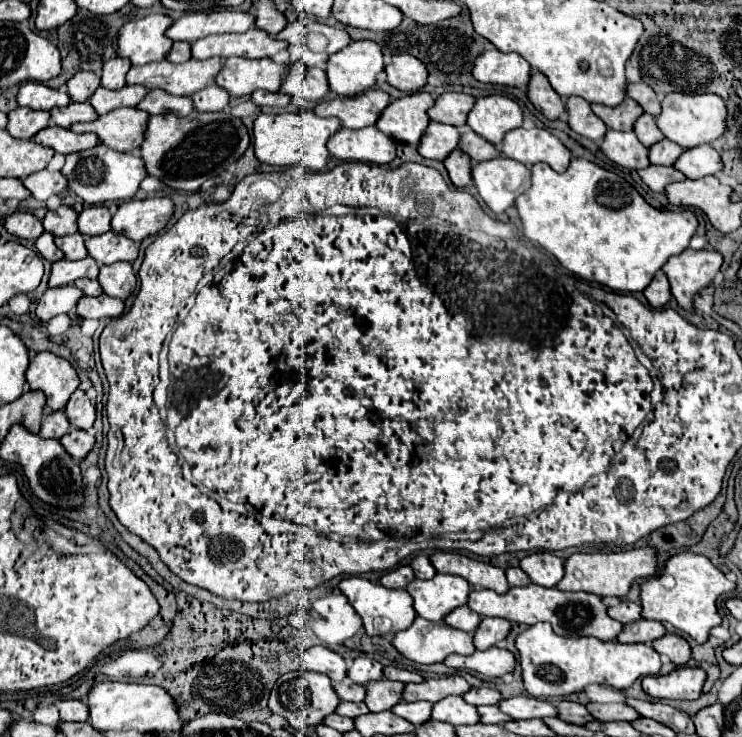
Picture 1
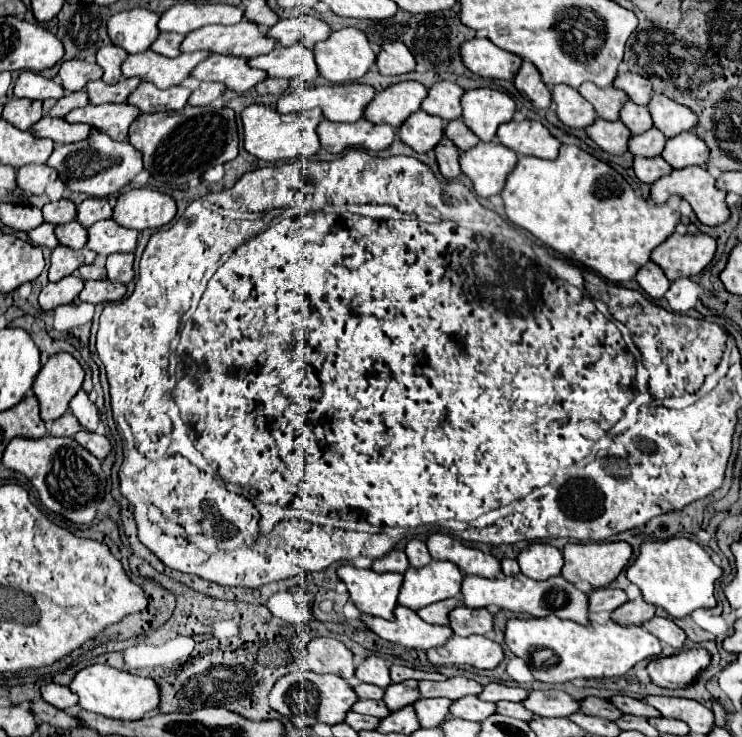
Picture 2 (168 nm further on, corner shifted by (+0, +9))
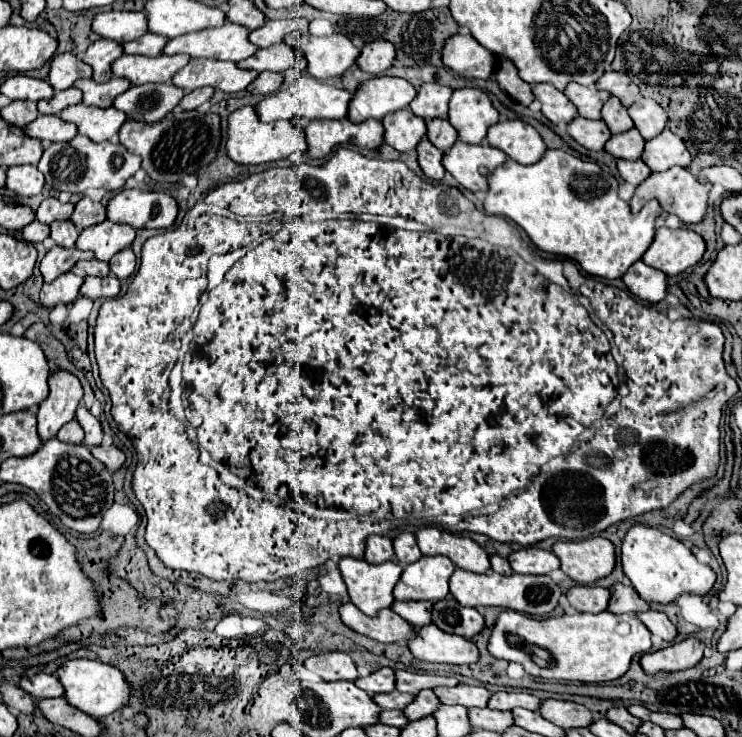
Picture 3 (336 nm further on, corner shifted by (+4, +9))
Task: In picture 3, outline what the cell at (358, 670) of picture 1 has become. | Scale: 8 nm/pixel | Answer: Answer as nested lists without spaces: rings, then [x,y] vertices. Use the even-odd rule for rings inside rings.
[[[379,668],[365,678],[357,678],[355,684],[369,694],[393,692],[395,690],[395,674],[393,674],[393,668]]]

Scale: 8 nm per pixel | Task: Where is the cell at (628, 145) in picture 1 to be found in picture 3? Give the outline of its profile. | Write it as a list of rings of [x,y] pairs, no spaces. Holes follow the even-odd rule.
[[[577,116],[567,132],[571,134],[573,140],[577,140],[581,146],[585,146],[587,150],[603,150],[607,144],[607,138],[611,138],[611,130],[607,130],[607,124],[603,124],[603,120],[587,120]]]

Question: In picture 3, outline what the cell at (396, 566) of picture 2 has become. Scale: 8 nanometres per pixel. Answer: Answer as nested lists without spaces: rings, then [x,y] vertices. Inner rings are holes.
[[[369,536],[367,538],[367,550],[363,556],[369,564],[383,564],[395,560],[393,554],[393,542],[387,536]]]

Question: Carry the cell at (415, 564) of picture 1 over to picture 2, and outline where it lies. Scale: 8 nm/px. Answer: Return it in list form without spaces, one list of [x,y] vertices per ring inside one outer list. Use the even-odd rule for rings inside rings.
[[[409,540],[405,546],[405,554],[407,554],[411,566],[425,566],[431,562],[429,550],[423,540]]]

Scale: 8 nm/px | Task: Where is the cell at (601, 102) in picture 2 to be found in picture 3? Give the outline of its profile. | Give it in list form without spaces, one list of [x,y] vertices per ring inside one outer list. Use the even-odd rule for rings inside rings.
[[[575,82],[567,84],[565,96],[577,106],[579,116],[589,120],[601,120],[601,108],[611,98],[609,92],[601,92],[595,86],[579,86]]]

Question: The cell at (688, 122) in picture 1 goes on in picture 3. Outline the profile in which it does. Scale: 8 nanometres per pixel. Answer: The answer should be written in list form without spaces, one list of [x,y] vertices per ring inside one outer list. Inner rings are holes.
[[[639,98],[629,106],[629,116],[645,140],[659,136],[659,132],[667,128],[667,112],[663,112],[663,108],[651,98]]]

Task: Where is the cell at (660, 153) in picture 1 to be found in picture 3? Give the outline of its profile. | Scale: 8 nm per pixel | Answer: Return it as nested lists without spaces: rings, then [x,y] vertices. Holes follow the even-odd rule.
[[[637,128],[611,136],[611,140],[605,146],[605,150],[615,158],[627,158],[627,160],[639,160],[643,154],[643,148],[645,148],[645,140],[643,136],[639,136]]]

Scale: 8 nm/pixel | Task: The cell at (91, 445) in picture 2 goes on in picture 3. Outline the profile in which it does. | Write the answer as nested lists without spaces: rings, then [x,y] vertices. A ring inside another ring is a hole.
[[[99,444],[99,446],[89,448],[89,450],[91,450],[91,454],[93,454],[97,460],[101,460],[111,472],[119,470],[121,464],[125,462],[125,454],[123,454],[117,446],[105,446],[105,444]]]

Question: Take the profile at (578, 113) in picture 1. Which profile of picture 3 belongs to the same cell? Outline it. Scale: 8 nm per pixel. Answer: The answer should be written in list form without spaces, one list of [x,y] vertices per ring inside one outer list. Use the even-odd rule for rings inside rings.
[[[535,84],[533,86],[533,94],[537,100],[541,100],[543,108],[541,112],[553,122],[553,124],[559,124],[559,122],[565,122],[569,124],[575,116],[577,116],[577,110],[575,106],[569,102],[569,98],[557,90],[553,84]]]

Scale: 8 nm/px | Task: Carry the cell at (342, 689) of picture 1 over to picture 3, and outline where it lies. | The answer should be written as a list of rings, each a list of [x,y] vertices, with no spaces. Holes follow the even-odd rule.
[[[395,690],[395,692],[389,692],[389,694],[373,696],[373,700],[381,708],[397,708],[397,710],[401,710],[401,708],[405,708],[413,700],[413,696],[411,694],[401,694],[401,692]]]

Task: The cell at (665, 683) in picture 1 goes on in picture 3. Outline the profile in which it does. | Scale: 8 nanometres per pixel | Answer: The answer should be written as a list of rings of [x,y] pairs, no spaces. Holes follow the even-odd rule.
[[[691,636],[691,638],[683,640],[683,642],[677,642],[677,644],[671,644],[667,648],[663,648],[663,650],[643,654],[641,668],[649,676],[661,674],[661,672],[671,674],[671,672],[687,670],[687,668],[701,662],[703,650],[705,650],[705,644]]]

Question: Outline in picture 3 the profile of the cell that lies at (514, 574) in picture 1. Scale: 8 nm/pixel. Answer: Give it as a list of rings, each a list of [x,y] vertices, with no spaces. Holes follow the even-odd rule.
[[[491,556],[491,568],[493,568],[495,572],[503,574],[503,576],[511,576],[511,574],[513,574],[509,562],[507,562],[505,558],[501,558],[501,556]]]

